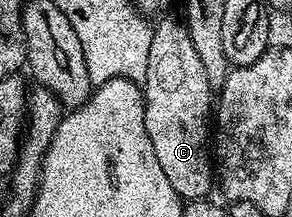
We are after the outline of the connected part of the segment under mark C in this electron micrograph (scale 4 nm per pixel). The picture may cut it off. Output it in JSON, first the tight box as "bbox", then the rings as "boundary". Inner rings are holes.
{"bbox":[142,16,215,201],"boundary":[[[161,16],[159,22],[155,22],[151,35],[151,43],[149,50],[149,60],[147,61],[146,75],[142,84],[144,93],[144,124],[146,125],[147,136],[150,137],[151,145],[154,148],[155,157],[158,158],[158,165],[162,168],[162,173],[166,174],[166,179],[173,186],[174,191],[178,193],[181,200],[190,201],[196,199],[205,199],[211,196],[210,191],[215,186],[214,163],[212,160],[212,110],[214,107],[214,88],[203,68],[202,61],[199,60],[198,53],[195,52],[194,43],[190,40],[187,24],[182,22],[177,16],[166,17]]]}

